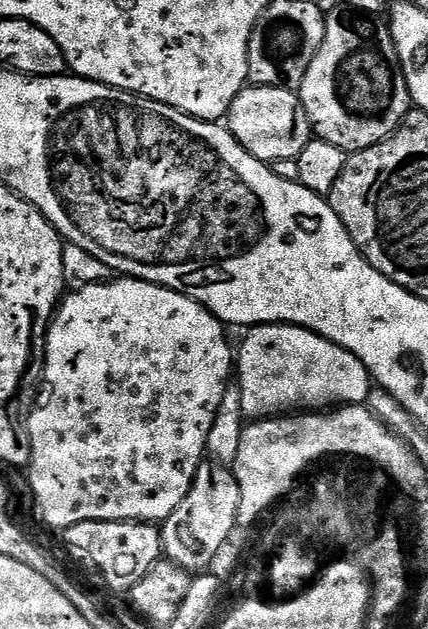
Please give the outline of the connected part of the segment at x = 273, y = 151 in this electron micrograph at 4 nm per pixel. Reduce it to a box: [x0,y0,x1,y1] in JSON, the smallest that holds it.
[228,85,312,161]

